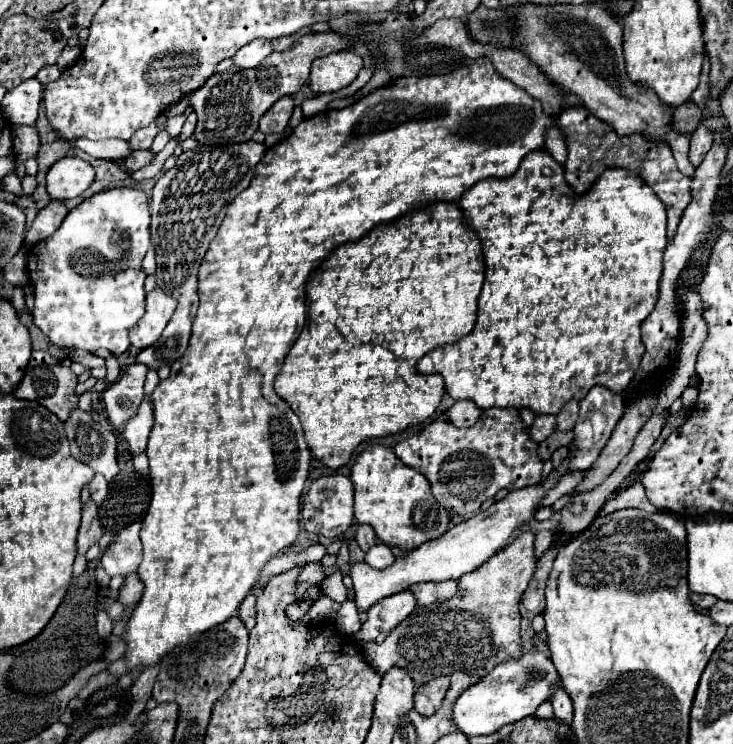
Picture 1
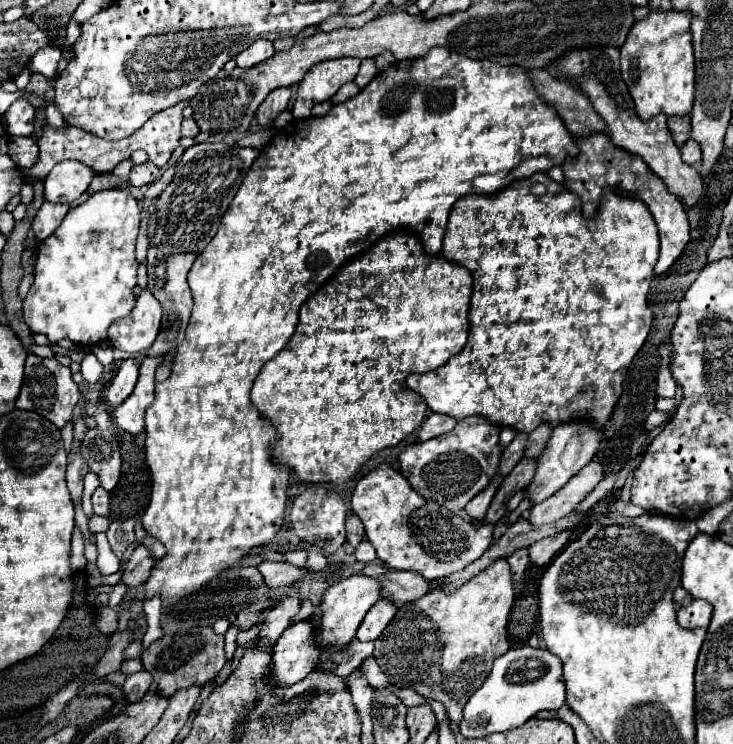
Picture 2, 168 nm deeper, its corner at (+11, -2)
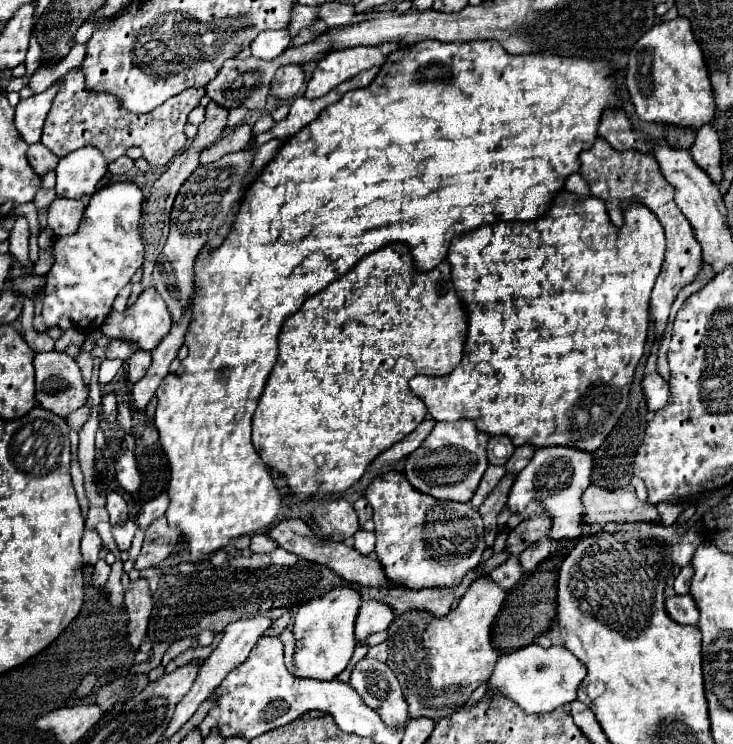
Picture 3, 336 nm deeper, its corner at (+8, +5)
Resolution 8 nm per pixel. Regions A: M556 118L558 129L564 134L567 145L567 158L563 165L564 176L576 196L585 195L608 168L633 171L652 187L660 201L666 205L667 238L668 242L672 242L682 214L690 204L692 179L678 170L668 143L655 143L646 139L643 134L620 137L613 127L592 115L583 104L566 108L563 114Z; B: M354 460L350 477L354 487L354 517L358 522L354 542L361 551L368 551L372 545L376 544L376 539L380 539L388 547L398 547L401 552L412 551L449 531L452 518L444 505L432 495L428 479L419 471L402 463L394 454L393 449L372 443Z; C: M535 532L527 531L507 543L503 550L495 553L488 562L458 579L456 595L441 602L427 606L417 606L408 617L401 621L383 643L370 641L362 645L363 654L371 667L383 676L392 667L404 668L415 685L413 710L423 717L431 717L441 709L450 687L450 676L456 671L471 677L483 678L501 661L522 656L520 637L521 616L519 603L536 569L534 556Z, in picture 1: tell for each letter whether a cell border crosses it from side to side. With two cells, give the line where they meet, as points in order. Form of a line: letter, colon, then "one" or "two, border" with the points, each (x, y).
A: one
B: two, border (358, 524), (367, 523), (377, 538)
C: two, border (449, 676), (440, 675), (430, 679), (416, 691)

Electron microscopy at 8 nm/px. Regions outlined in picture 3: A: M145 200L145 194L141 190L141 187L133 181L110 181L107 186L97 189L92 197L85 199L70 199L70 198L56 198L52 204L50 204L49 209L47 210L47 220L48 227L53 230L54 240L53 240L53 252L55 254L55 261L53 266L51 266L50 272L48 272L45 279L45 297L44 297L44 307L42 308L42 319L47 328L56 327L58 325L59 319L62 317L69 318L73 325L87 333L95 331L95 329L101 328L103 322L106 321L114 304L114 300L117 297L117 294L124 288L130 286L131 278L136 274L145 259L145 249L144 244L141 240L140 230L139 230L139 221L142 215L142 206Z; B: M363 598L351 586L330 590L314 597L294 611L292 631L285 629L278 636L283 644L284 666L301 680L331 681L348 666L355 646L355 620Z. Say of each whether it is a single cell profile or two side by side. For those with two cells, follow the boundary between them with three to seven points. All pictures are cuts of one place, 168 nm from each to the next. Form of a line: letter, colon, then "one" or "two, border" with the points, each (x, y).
A: two, border (88, 198), (77, 230), (74, 233), (54, 238)
B: two, border (292, 631), (291, 633), (295, 641), (292, 654), (293, 673)

